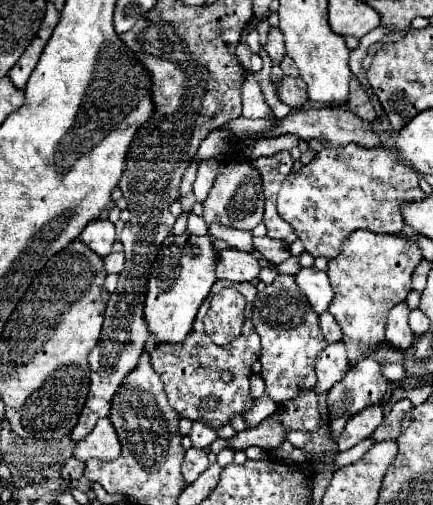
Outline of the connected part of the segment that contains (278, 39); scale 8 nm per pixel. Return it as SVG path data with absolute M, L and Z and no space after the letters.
M272 26L268 30L268 42L266 42L264 48L270 54L274 64L278 64L282 60L282 56L286 54L286 50L284 50L284 34L282 34L282 30L278 26Z

